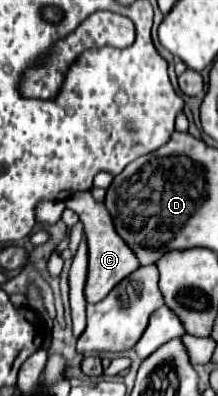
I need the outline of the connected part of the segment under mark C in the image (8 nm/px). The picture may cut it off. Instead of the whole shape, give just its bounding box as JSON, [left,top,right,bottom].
[66,191,140,304]

